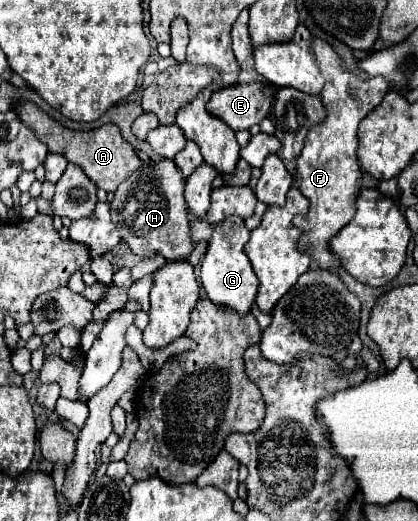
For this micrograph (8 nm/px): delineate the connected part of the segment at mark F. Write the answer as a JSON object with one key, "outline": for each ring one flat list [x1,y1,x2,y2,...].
{"outline":[[313,37,313,53,325,77,325,87,319,97,327,115,321,125,317,123,309,129,305,147,297,157,297,185,311,205,307,215,297,215,293,219,293,225,301,231,301,239,297,241,299,251,309,255,317,269,339,273,339,269,343,269,343,263,331,251,329,243,333,235,339,233,341,227,345,227,357,211,357,197,363,181,357,161,357,127,359,121,383,101,385,93,389,91,389,81,385,77,369,77,365,81,359,79,345,67,345,61,335,53,335,49,319,37]]}

